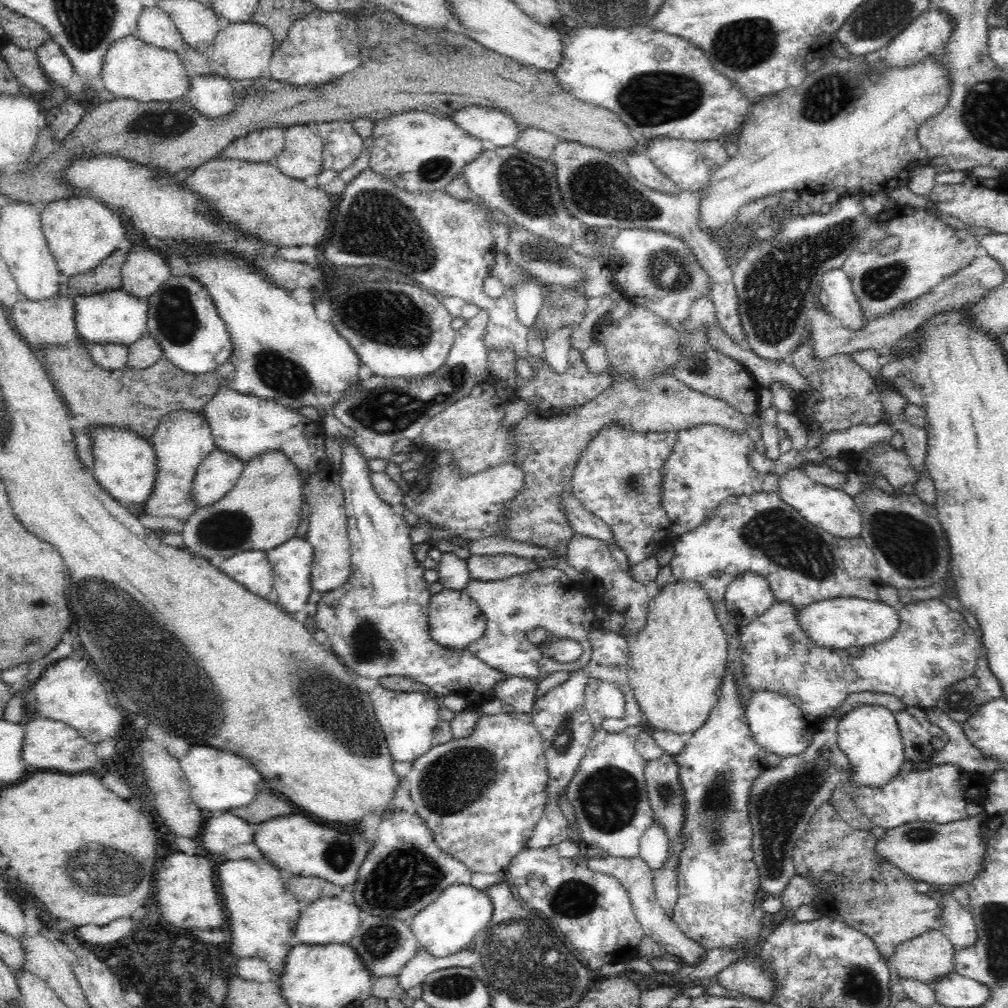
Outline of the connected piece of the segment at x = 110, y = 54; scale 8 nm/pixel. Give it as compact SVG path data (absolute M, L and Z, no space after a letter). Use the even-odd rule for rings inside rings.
M137 35L124 36L120 40L110 45L106 50L104 62L102 62L102 72L99 81L114 94L115 98L130 98L140 102L178 102L186 99L190 88L190 78L184 65L182 65L181 53L150 46L142 42Z

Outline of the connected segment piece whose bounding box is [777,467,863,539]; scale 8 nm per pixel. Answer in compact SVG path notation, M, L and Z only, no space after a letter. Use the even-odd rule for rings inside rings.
M798 467L789 470L780 477L777 495L783 502L797 510L810 524L822 528L822 530L829 532L831 535L851 539L852 537L857 537L862 532L863 514L857 507L854 498L850 497L843 490L826 488L814 483Z

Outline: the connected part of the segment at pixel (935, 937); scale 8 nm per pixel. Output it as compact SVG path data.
M929 930L895 948L895 977L933 984L953 972L954 953L955 946L942 931Z

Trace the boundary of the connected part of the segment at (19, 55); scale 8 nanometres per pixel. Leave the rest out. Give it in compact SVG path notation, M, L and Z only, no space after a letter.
M8 41L2 47L1 53L16 80L22 86L30 88L33 92L51 93L51 99L55 101L55 95L59 92L59 88L53 86L44 74L35 51L20 48Z

